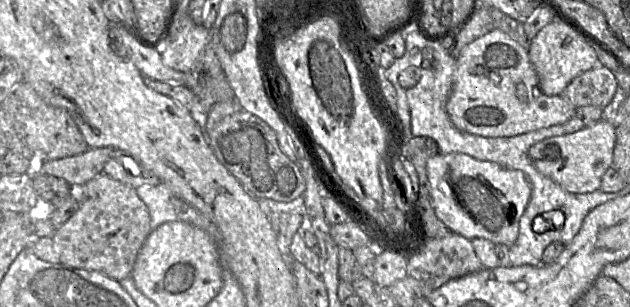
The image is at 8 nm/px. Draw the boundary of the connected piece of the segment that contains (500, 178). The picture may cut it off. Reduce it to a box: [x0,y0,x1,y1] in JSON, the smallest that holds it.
[425,153,532,246]

